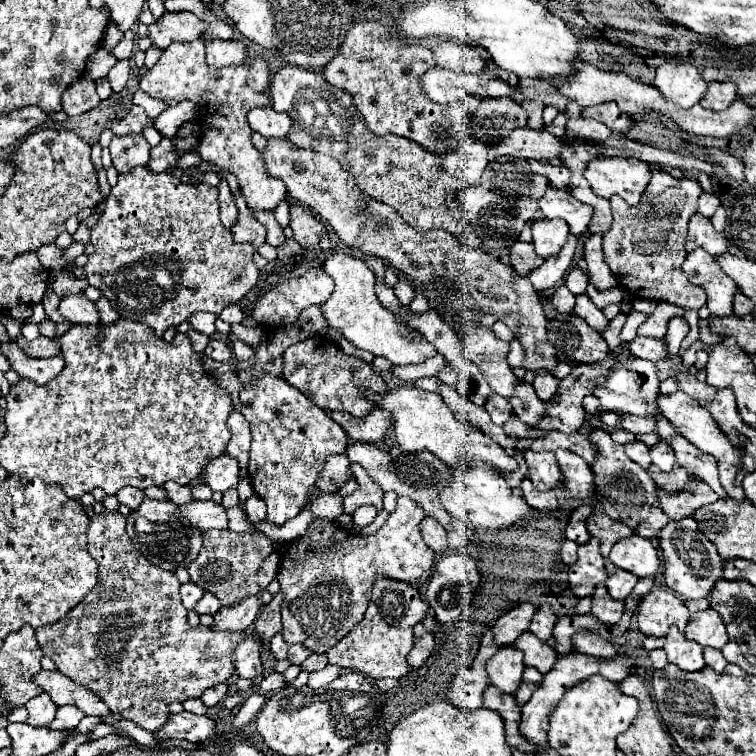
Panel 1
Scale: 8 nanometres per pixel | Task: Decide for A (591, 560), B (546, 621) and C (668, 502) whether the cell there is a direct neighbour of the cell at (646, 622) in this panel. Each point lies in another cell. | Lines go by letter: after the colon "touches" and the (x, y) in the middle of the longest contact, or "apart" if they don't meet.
A: apart
B: apart
C: apart

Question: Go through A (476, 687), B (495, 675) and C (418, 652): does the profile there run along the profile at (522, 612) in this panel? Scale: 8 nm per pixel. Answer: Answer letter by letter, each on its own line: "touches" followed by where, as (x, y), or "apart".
A: touches (493, 637)
B: touches (506, 645)
C: apart

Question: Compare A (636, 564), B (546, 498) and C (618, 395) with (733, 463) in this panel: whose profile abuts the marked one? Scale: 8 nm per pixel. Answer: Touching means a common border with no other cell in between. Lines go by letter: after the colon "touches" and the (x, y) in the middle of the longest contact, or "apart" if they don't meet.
A: apart
B: apart
C: touches (658, 405)

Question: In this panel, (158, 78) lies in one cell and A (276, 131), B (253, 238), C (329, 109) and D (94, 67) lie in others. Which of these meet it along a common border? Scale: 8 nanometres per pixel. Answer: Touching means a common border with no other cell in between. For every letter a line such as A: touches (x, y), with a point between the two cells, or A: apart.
A: touches (249, 112)
B: touches (241, 190)
C: touches (270, 88)
D: apart

